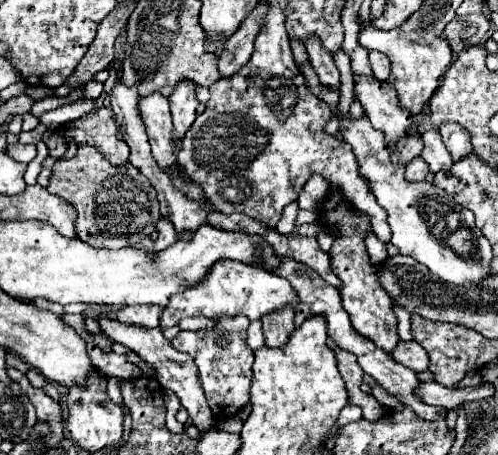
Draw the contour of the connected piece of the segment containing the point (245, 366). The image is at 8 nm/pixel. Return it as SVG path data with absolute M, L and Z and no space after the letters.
M222 317L214 331L180 331L172 345L174 349L188 353L196 359L206 401L212 409L212 415L226 409L240 411L250 401L250 381L252 381L252 363L254 353L246 347L246 317Z

